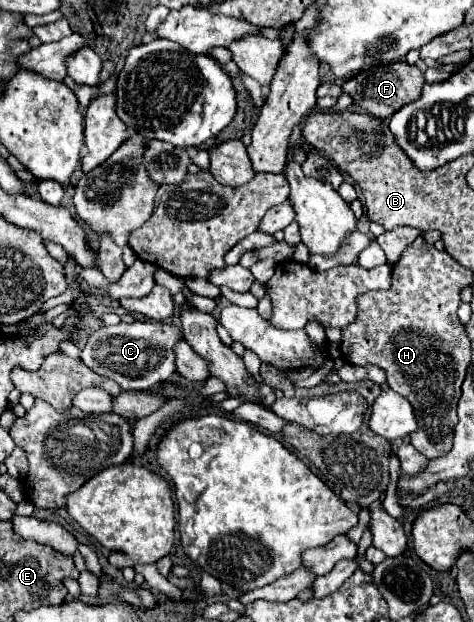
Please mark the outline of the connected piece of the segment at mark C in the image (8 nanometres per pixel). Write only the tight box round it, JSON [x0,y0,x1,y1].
[81,322,183,390]

